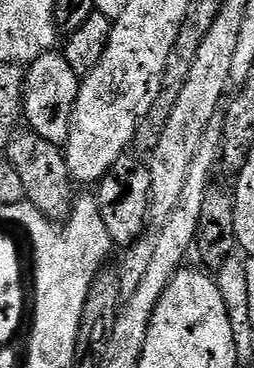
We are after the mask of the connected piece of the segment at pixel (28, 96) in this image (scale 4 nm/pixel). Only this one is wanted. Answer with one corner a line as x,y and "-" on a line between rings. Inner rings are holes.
59,50
42,52
26,65
23,74
22,119
27,119
26,127
30,131
36,132
41,138
45,138
45,142
56,146
62,145
69,134
69,122
79,93
80,77
75,74
77,68
71,65

